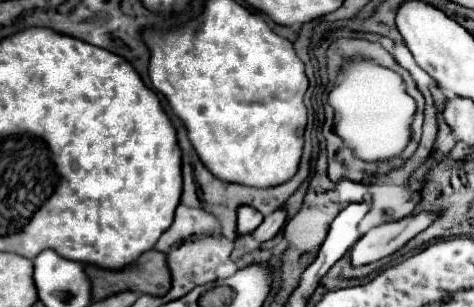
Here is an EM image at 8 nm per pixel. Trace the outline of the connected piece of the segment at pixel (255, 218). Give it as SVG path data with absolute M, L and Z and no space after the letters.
M241 205L237 211L237 233L251 233L263 221L263 215L251 205Z

